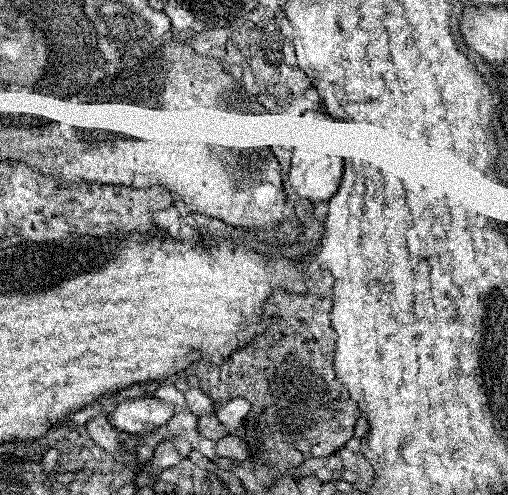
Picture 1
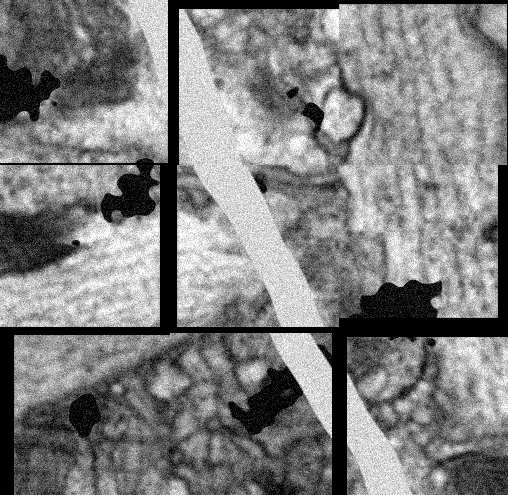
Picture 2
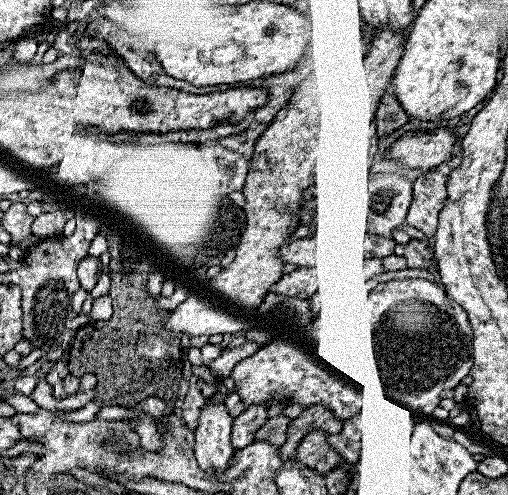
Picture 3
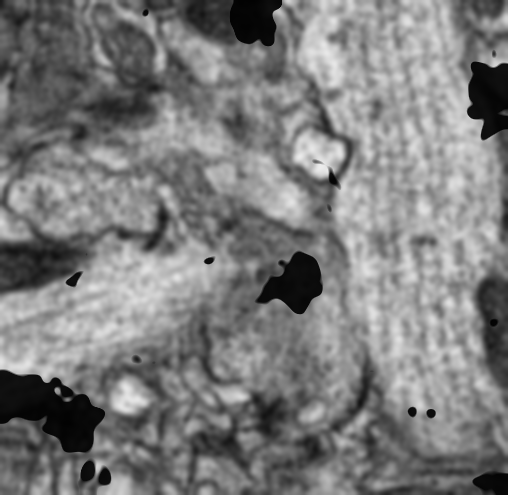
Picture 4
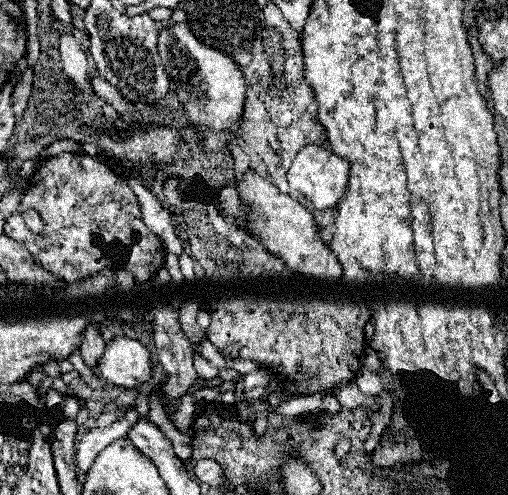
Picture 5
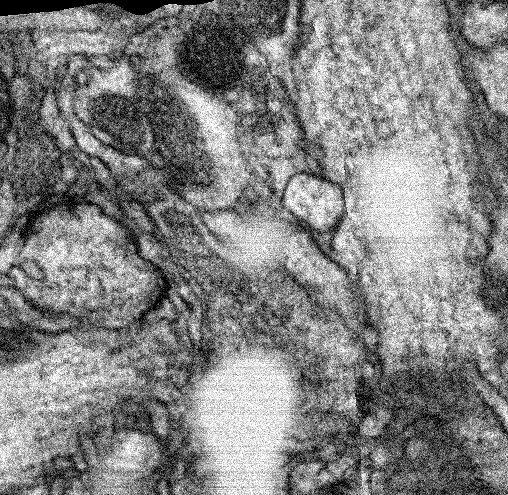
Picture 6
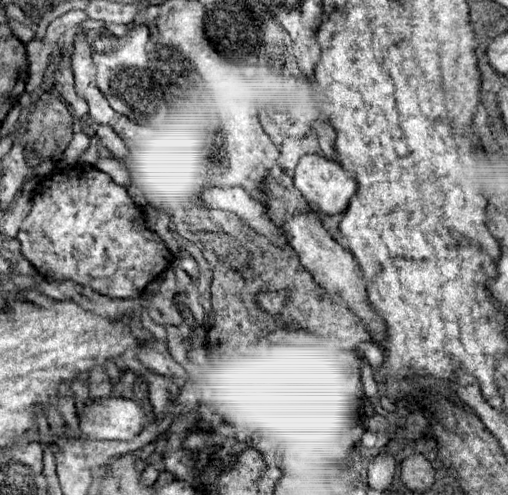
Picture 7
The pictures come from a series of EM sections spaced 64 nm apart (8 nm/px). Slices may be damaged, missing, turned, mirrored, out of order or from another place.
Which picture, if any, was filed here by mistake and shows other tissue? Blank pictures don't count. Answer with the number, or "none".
3

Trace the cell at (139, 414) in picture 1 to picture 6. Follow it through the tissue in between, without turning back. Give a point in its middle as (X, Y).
(133, 452)

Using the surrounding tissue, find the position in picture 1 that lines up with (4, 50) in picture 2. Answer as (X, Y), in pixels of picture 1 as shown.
(27, 67)

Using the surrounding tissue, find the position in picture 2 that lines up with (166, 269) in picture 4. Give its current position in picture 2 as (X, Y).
(138, 241)

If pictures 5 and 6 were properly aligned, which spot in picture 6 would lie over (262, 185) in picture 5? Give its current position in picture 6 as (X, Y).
(256, 211)

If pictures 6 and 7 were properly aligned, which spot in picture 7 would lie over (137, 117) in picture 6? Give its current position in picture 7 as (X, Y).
(152, 89)

